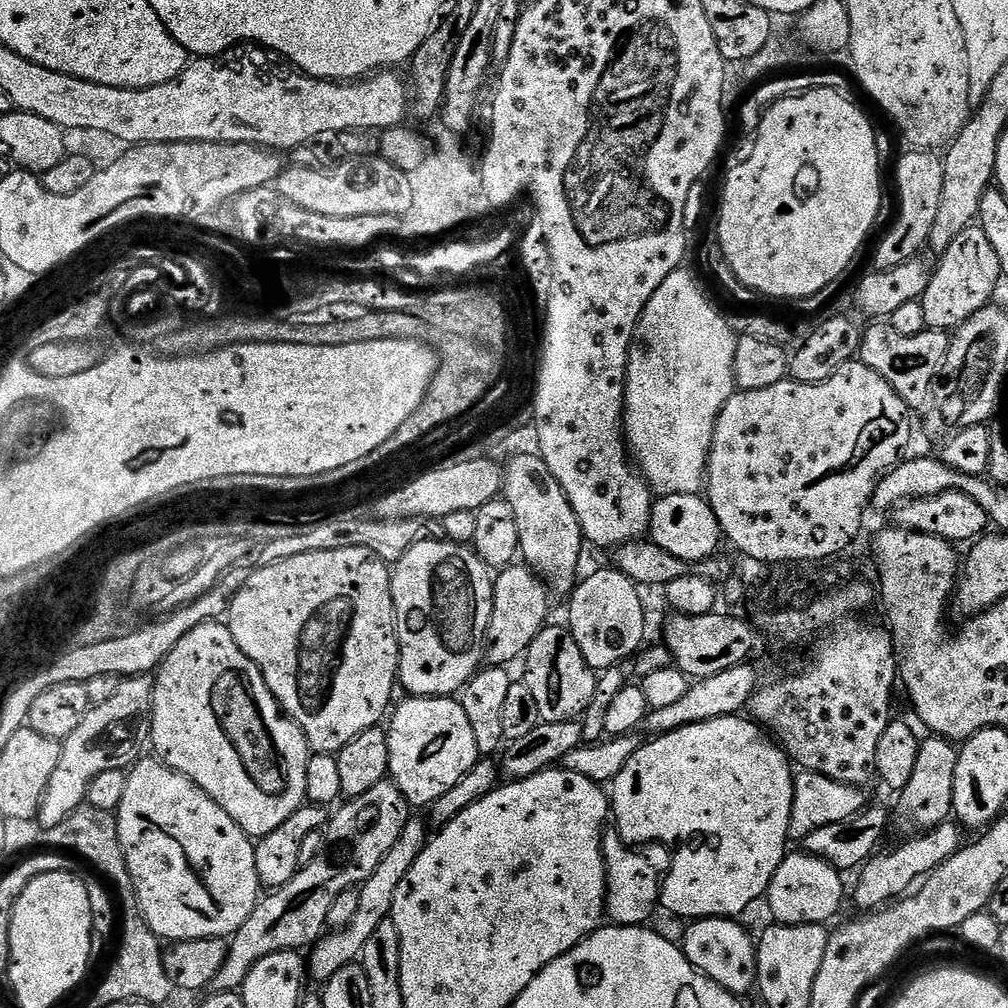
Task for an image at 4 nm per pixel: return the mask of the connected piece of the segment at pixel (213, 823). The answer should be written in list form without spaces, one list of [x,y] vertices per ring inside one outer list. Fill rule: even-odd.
[[[141,759],[128,772],[126,791],[122,793],[122,802],[114,813],[116,825],[118,826],[118,838],[122,846],[122,854],[126,858],[126,866],[130,870],[130,878],[134,882],[134,890],[140,903],[140,912],[144,916],[144,921],[150,926],[153,934],[160,937],[161,941],[164,942],[214,938],[215,936],[231,938],[242,926],[242,922],[246,922],[246,918],[250,918],[250,914],[256,909],[257,904],[262,899],[262,885],[258,878],[256,844],[253,837],[247,836],[238,826],[238,822],[234,822],[234,818],[230,818],[230,814],[226,814],[226,810],[222,810],[222,806],[218,806],[218,802],[214,802],[214,798],[210,798],[197,784],[190,782],[190,778],[186,778],[172,768],[168,768],[160,763],[159,759],[151,759]]]

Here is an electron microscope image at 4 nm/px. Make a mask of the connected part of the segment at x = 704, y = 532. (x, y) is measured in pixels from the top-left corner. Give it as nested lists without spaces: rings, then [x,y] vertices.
[[[670,494],[659,497],[652,505],[648,523],[651,543],[662,546],[666,554],[684,561],[689,566],[711,560],[722,545],[720,523],[707,499],[700,494]]]

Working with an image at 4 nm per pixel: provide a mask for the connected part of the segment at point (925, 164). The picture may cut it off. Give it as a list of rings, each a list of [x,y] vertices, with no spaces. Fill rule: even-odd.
[[[908,150],[896,164],[896,192],[900,195],[900,217],[896,225],[884,236],[884,241],[876,248],[877,269],[902,266],[902,262],[913,259],[919,248],[928,242],[930,226],[938,215],[938,202],[942,202],[942,178],[944,161],[932,150]]]

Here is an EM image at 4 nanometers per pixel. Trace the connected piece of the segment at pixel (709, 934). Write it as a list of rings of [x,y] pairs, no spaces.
[[[707,916],[704,920],[691,921],[685,927],[682,947],[684,956],[703,976],[708,976],[718,986],[737,998],[744,998],[748,991],[756,988],[756,945],[757,941],[740,925],[741,921],[727,916]]]

